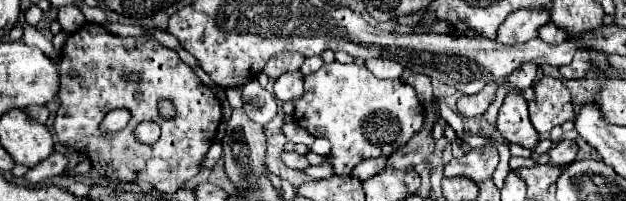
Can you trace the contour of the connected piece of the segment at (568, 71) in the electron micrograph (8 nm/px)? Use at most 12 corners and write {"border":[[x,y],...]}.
{"border":[[575,52],[571,64],[559,66],[565,80],[579,80],[589,70],[589,56]]}

